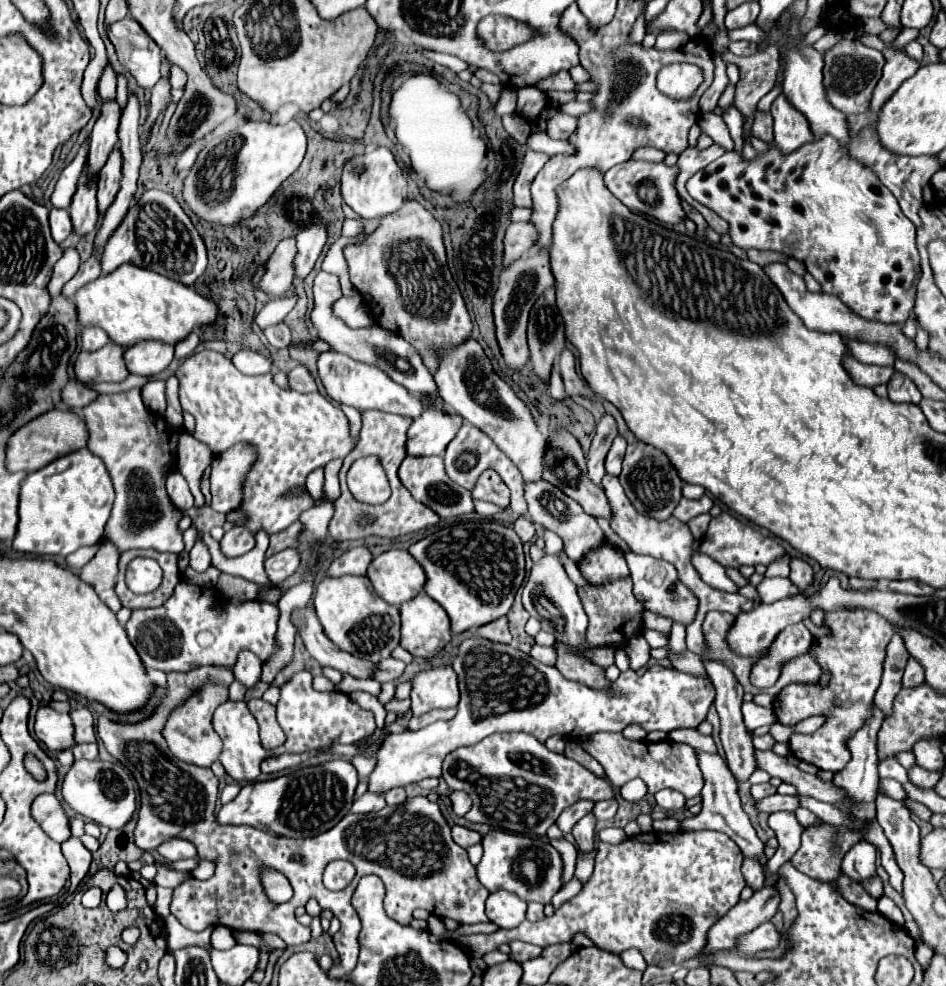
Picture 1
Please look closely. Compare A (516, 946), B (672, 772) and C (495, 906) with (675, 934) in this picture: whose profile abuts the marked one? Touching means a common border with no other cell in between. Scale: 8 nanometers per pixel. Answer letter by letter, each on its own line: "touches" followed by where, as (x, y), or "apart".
A: touches (526, 942)
B: apart
C: touches (512, 928)

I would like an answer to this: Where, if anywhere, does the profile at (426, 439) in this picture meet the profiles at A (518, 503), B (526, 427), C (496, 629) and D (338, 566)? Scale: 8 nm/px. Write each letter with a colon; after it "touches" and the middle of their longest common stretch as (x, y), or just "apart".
A: touches (453, 437)
B: touches (456, 413)
C: apart
D: apart

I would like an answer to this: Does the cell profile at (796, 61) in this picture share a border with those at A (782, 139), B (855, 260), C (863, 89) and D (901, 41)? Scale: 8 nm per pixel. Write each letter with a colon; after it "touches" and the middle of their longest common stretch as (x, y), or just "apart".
A: touches (800, 112)
B: touches (834, 138)
C: touches (825, 91)
D: apart

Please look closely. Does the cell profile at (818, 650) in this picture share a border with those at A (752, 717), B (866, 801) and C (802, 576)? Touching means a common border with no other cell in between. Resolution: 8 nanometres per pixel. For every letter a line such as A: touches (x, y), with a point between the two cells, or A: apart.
A: touches (774, 714)
B: touches (850, 737)
C: apart

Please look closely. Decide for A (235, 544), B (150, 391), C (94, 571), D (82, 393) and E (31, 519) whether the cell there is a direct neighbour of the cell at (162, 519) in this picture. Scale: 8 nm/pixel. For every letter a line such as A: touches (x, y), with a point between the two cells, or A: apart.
A: apart
B: touches (147, 406)
C: touches (113, 543)
D: touches (90, 402)
E: touches (112, 484)

